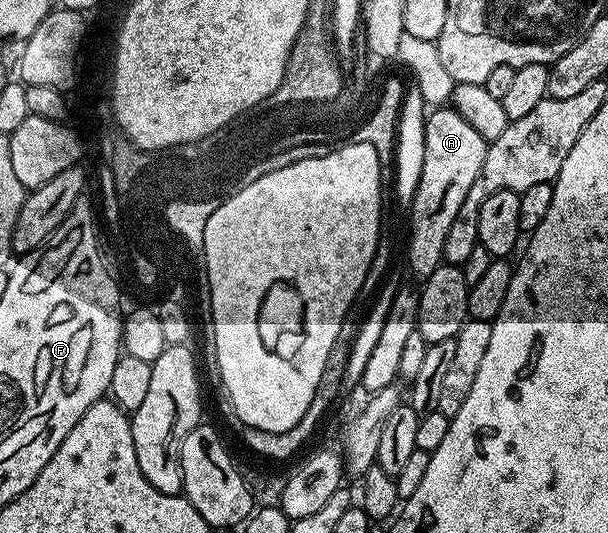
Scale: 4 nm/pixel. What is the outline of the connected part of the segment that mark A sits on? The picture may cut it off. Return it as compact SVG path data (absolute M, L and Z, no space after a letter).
M444 105L432 110L425 122L425 161L421 165L421 181L417 181L417 193L409 204L411 232L407 235L407 263L419 281L428 279L443 263L445 233L449 233L453 217L457 217L457 209L461 209L461 201L465 201L465 193L469 193L473 181L477 181L481 173L488 145L488 140L483 139L481 133L477 133L477 129L473 129L473 125L469 125L469 121L465 121L450 106Z

